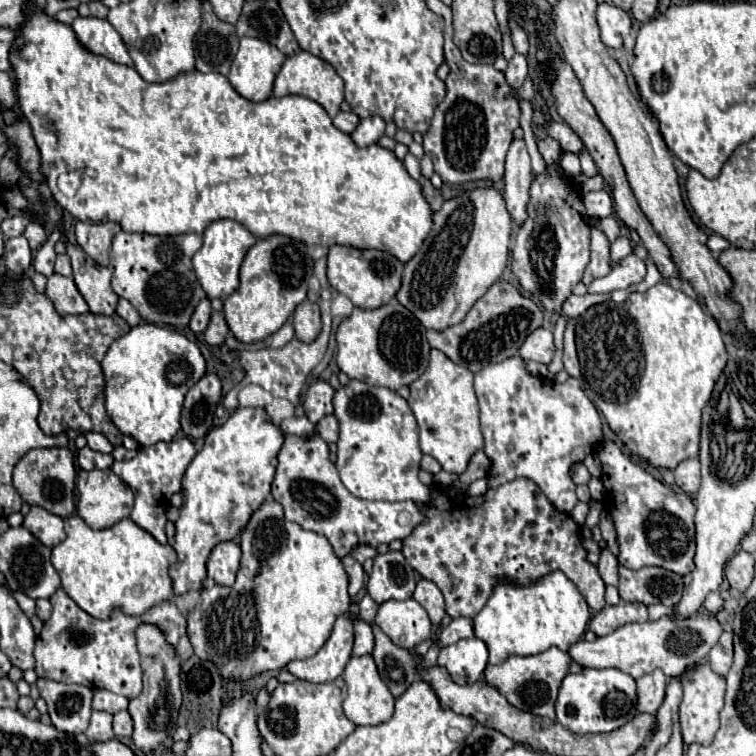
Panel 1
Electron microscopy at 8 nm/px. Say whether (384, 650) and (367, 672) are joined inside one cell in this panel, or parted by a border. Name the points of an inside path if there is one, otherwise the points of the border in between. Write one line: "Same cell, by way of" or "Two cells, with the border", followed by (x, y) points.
Two cells, with the border (371, 654), (375, 660), (379, 675), (391, 690), (393, 697), (396, 698)

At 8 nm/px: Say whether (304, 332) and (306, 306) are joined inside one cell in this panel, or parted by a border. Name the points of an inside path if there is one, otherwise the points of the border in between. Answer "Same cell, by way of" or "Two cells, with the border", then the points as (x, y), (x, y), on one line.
Same cell, by way of (305, 319)

